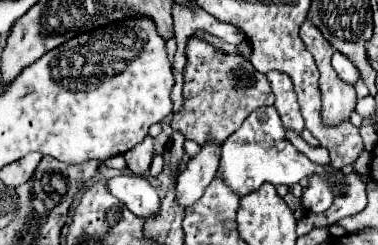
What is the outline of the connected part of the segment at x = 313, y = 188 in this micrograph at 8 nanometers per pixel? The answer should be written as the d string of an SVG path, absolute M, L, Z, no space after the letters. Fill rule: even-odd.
M311 176L309 178L309 188L303 192L303 208L311 214L321 214L325 212L331 204L333 204L333 194L331 194L331 186L327 180L319 178L319 176Z

